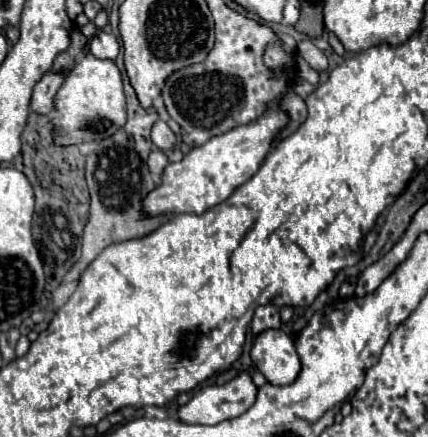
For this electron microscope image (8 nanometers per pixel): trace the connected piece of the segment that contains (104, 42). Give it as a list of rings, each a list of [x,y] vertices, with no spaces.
[[[99,30],[91,42],[89,42],[89,52],[95,56],[95,58],[109,58],[109,60],[115,60],[115,56],[119,54],[119,42],[113,34],[107,34],[103,30]]]

